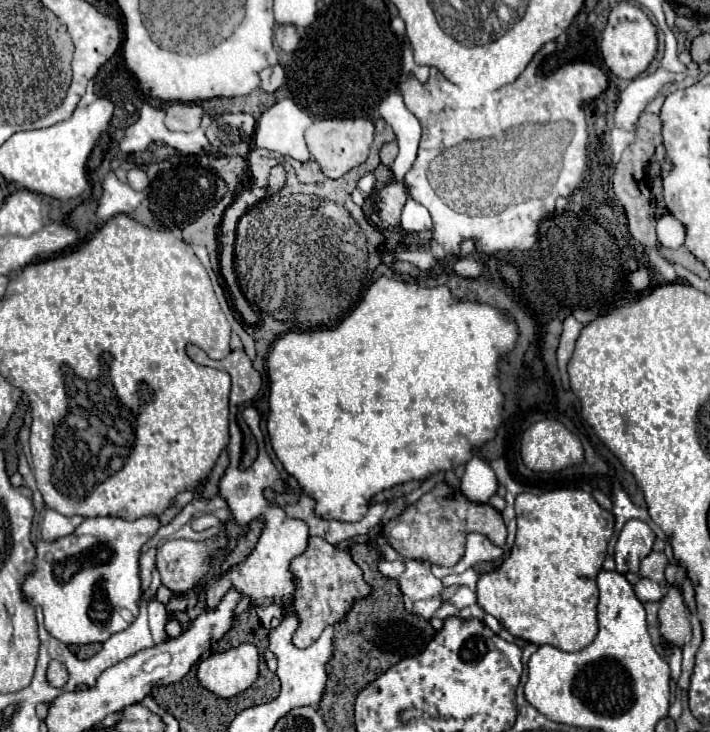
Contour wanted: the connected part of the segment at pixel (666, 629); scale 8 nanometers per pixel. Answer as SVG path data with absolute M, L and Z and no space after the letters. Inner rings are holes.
M671 584L667 588L665 598L661 600L659 608L659 632L661 636L673 644L673 646L683 646L685 642L691 640L691 624L689 624L689 612L683 602L681 588L677 584Z

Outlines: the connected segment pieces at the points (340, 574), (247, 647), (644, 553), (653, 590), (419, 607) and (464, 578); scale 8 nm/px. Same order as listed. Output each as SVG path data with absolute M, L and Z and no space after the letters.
M309 538L305 554L293 558L291 570L297 578L297 594L293 602L299 620L299 628L293 634L293 644L297 648L311 646L319 638L323 628L337 624L357 600L371 594L371 586L363 580L357 564L349 560L349 554L341 548L335 550L335 546L325 542L323 538Z
M241 644L201 660L197 678L209 692L231 698L253 684L257 678L257 664L257 648L253 644Z
M629 520L617 540L615 546L615 570L625 572L639 572L641 560L647 558L653 550L655 534L653 530L641 520Z
M641 578L637 584L635 584L635 596L645 604L645 602L659 602L663 598L663 588L649 580L649 578Z
M439 596L429 598L429 600L419 600L419 602L415 602L415 606L413 606L413 614L421 616L421 618L425 618L425 620L431 620L431 616L439 610L441 604L443 604L443 598L439 598Z
M469 568L469 570L465 570L463 574L445 576L445 578L441 578L441 582L443 582L445 588L449 588L449 586L469 586L471 590L475 590L477 578L479 578L479 572L473 570L473 568Z

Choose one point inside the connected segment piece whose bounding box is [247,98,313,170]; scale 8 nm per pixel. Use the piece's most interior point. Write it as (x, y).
(281, 128)

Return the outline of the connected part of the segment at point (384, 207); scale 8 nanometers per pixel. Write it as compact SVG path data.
M389 182L385 188L381 188L377 192L377 212L381 216L381 220L389 226L397 226L401 220L401 210L405 206L407 200L407 192L405 192L405 184L403 182Z

